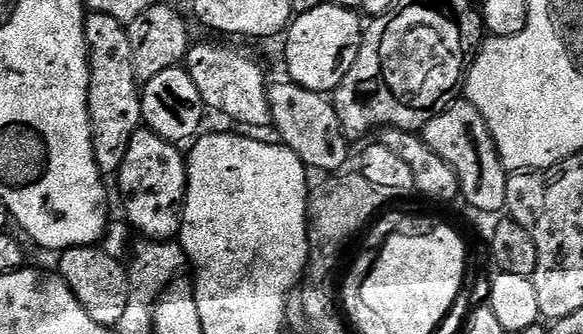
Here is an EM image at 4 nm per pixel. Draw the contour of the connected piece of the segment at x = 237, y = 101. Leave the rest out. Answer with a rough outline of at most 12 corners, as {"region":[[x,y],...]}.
{"region":[[228,44],[189,47],[205,109],[272,123],[264,68]]}

